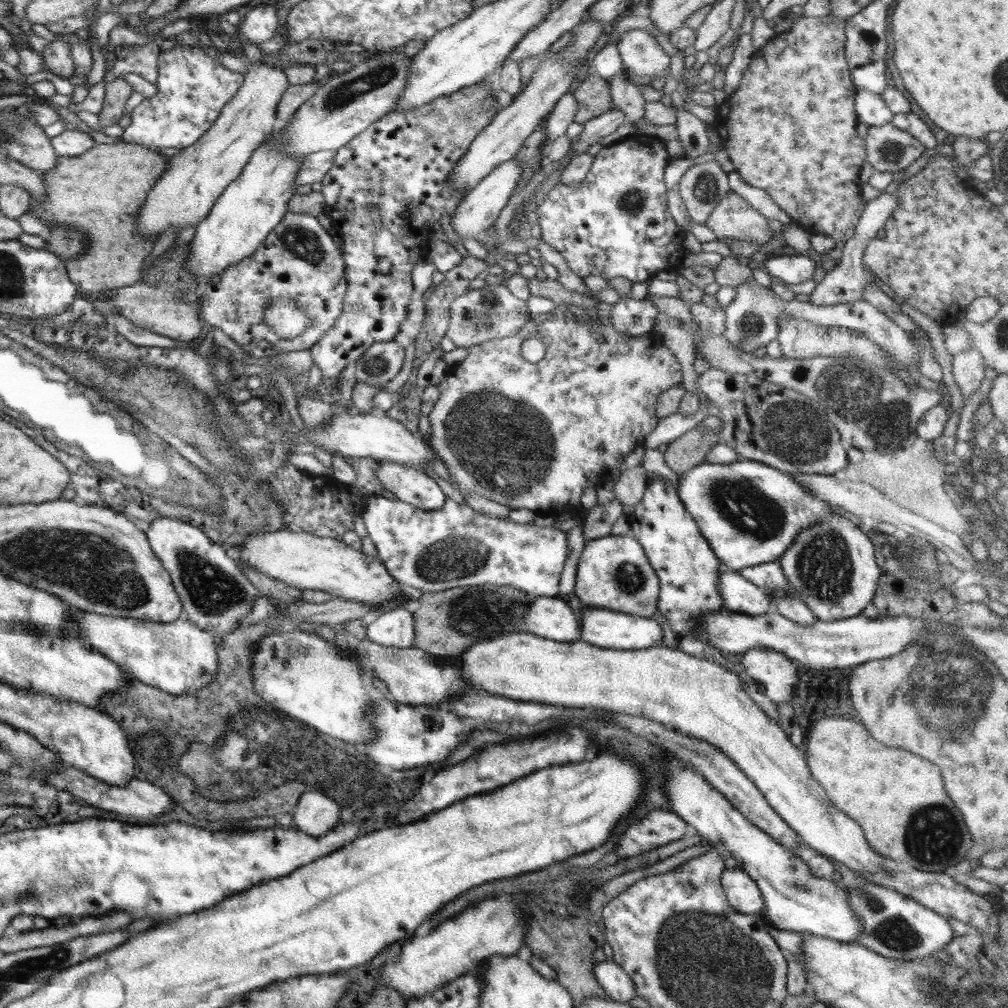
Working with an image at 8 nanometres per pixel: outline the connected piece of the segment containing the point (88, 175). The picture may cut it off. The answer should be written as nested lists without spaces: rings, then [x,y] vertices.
[[[102,143],[80,156],[58,157],[54,168],[42,172],[46,198],[40,201],[40,204],[33,198],[28,212],[42,221],[47,228],[52,224],[78,227],[88,235],[86,250],[79,254],[76,260],[68,260],[66,263],[68,277],[84,295],[92,294],[106,301],[108,291],[127,287],[142,280],[143,262],[158,239],[154,235],[148,237],[140,235],[139,216],[149,195],[148,192],[154,188],[168,164],[168,160],[158,153],[158,149],[142,144]]]

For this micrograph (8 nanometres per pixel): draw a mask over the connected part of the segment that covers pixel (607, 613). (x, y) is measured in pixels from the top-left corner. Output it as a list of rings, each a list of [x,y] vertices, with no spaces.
[[[585,606],[579,622],[581,622],[580,639],[600,648],[645,649],[656,646],[657,642],[663,638],[660,625],[652,617],[642,618],[602,607]]]

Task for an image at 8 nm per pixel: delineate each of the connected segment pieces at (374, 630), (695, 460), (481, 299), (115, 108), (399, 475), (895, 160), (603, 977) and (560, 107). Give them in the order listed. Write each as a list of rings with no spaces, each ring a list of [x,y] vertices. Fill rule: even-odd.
[[[402,607],[386,608],[366,628],[366,638],[382,646],[412,647],[415,639],[413,614]]]
[[[696,425],[691,431],[668,443],[663,454],[666,464],[678,474],[694,468],[705,461],[706,453],[717,443],[718,437],[719,432],[705,431]]]
[[[485,285],[484,288],[470,289],[462,296],[457,296],[451,304],[451,316],[445,336],[452,340],[456,347],[476,346],[498,338],[505,338],[518,332],[531,318],[527,301],[514,296],[503,285]]]
[[[123,75],[117,76],[115,80],[106,83],[104,104],[102,110],[99,110],[97,114],[102,128],[118,123],[132,93],[132,87],[124,81]]]
[[[379,461],[375,470],[384,490],[425,511],[438,510],[447,500],[440,486],[425,472],[405,464]]]
[[[892,123],[884,124],[884,126],[869,126],[863,139],[866,145],[865,160],[876,171],[892,173],[895,177],[898,176],[899,170],[906,169],[925,152],[925,146],[919,140],[916,140],[909,132],[896,128]]]
[[[604,961],[592,967],[599,985],[605,990],[608,997],[620,1003],[628,1003],[637,996],[634,981],[620,965],[613,961]]]
[[[568,91],[558,99],[550,114],[546,116],[545,141],[541,144],[541,155],[543,159],[548,154],[548,146],[550,146],[551,142],[555,138],[564,135],[568,126],[574,122],[579,107],[572,91]]]

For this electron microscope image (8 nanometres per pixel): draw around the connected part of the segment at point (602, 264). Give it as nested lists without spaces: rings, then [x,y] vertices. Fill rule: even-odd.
[[[633,134],[602,147],[593,157],[590,172],[582,182],[570,185],[558,182],[538,206],[533,220],[538,220],[541,240],[560,252],[570,271],[580,278],[590,275],[606,280],[623,277],[634,284],[654,278],[659,271],[680,268],[686,254],[683,244],[686,232],[676,225],[667,207],[664,185],[664,168],[670,161],[667,143],[652,136]],[[656,224],[662,225],[664,234],[660,238],[648,240],[646,229]]]

